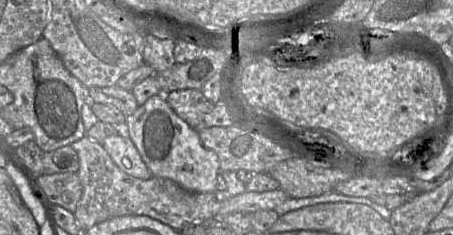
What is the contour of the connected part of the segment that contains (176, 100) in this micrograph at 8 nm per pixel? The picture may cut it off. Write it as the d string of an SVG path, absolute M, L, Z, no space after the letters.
M199 89L176 90L164 94L173 111L194 128L203 126L203 118L215 106Z

